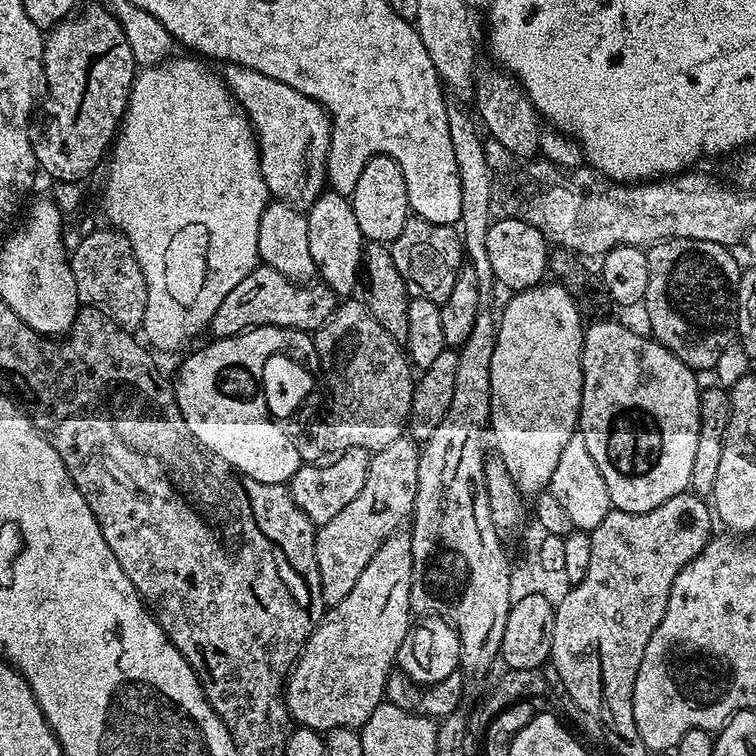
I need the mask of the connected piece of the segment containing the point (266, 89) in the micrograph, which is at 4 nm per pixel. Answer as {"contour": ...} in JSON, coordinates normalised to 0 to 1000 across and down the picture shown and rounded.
{"contour":[[[296,85],[294,90],[296,111],[307,120],[307,127],[323,142],[323,149],[333,164],[344,198],[344,229],[354,247],[356,261],[378,267],[398,278],[411,275],[414,267],[431,251],[434,235],[434,200],[439,187],[439,161],[429,142],[405,124],[394,124],[389,114],[352,103],[335,90],[321,90],[313,85]]]}

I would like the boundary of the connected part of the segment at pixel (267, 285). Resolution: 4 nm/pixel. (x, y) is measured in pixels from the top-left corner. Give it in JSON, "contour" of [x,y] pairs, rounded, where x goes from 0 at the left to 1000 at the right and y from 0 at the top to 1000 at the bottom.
{"contour":[[[340,352],[299,394],[294,394],[294,405],[283,410],[283,421],[278,430],[282,446],[313,444],[316,439],[327,439],[331,434],[347,431],[368,431],[388,434],[401,439],[417,440],[439,418],[447,393],[426,373],[390,376],[384,368],[368,362],[368,357]]]}

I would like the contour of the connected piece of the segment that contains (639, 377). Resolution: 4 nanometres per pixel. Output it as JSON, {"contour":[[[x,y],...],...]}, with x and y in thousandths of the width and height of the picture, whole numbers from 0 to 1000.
{"contour":[[[794,423],[774,433],[767,483],[772,499],[765,571],[775,579],[775,591],[807,648],[811,673],[849,680],[911,649],[926,562],[929,508],[921,504],[922,493],[861,443],[851,444],[815,423]]]}

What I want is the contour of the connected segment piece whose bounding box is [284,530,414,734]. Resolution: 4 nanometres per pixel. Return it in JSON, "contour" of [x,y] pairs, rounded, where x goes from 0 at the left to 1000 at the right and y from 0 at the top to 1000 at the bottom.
{"contour":[[[525,701],[500,722],[500,733],[489,738],[484,754],[474,763],[474,770],[452,791],[452,796],[438,800],[422,816],[413,837],[402,848],[402,857],[392,880],[381,890],[381,903],[376,907],[376,927],[388,954],[398,963],[414,963],[417,968],[431,971],[438,963],[475,964],[495,944],[495,939],[509,925],[508,909],[521,888],[529,866],[529,856],[546,824],[548,800],[542,791],[542,759],[545,758],[545,706],[540,701]]]}

